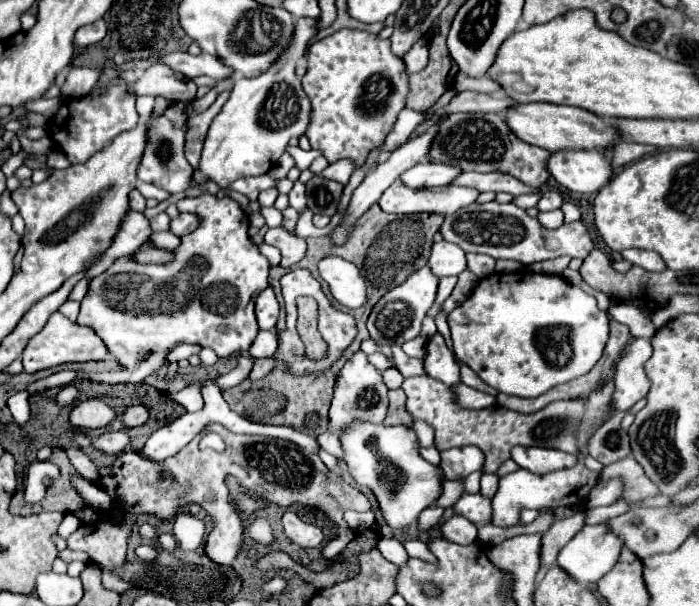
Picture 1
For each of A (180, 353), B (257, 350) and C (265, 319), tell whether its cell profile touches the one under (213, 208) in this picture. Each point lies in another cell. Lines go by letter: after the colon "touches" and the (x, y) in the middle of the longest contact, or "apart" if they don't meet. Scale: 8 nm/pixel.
A: touches (183, 343)
B: touches (252, 341)
C: touches (258, 294)

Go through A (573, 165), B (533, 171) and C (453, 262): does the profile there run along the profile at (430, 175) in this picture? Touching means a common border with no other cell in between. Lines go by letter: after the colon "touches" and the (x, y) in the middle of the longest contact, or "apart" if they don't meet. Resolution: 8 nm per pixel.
A: apart
B: touches (446, 163)
C: apart

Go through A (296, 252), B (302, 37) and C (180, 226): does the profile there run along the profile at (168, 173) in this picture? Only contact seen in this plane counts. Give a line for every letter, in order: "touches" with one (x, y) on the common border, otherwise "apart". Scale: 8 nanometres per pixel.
A: apart
B: touches (190, 177)
C: apart

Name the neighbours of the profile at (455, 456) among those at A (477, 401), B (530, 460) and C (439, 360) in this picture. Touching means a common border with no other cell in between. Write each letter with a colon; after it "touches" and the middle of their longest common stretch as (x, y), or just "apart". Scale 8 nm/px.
A: apart
B: apart
C: apart

